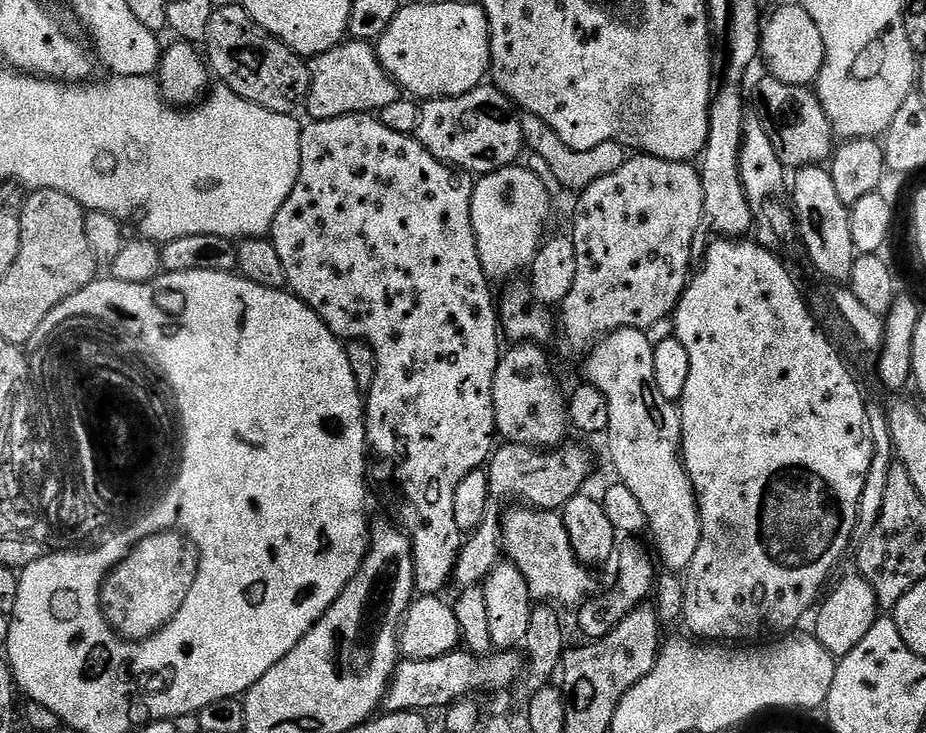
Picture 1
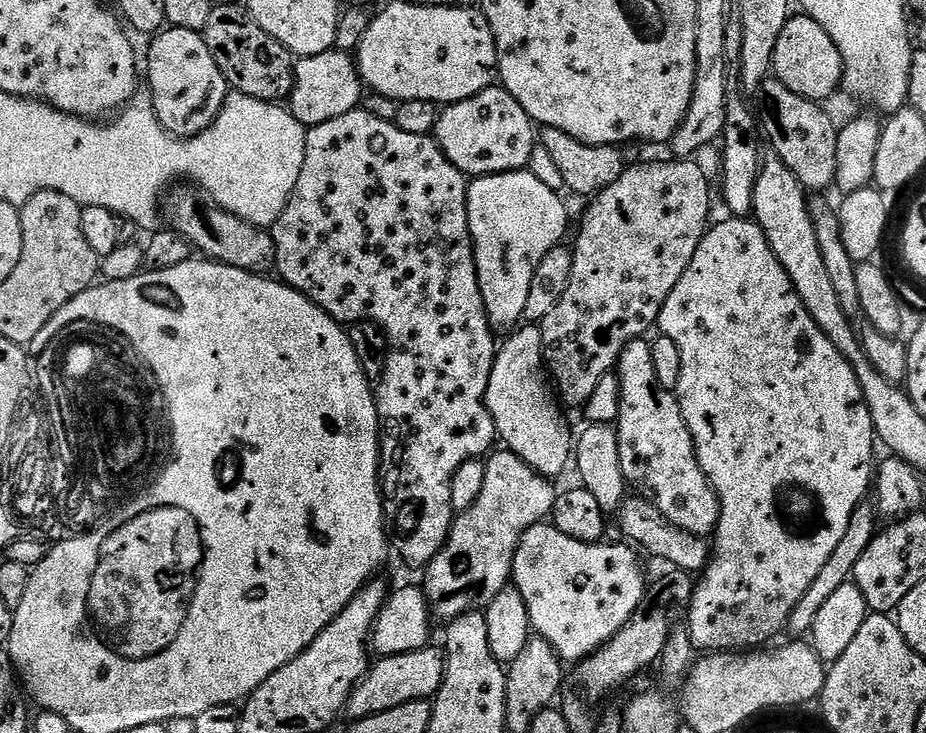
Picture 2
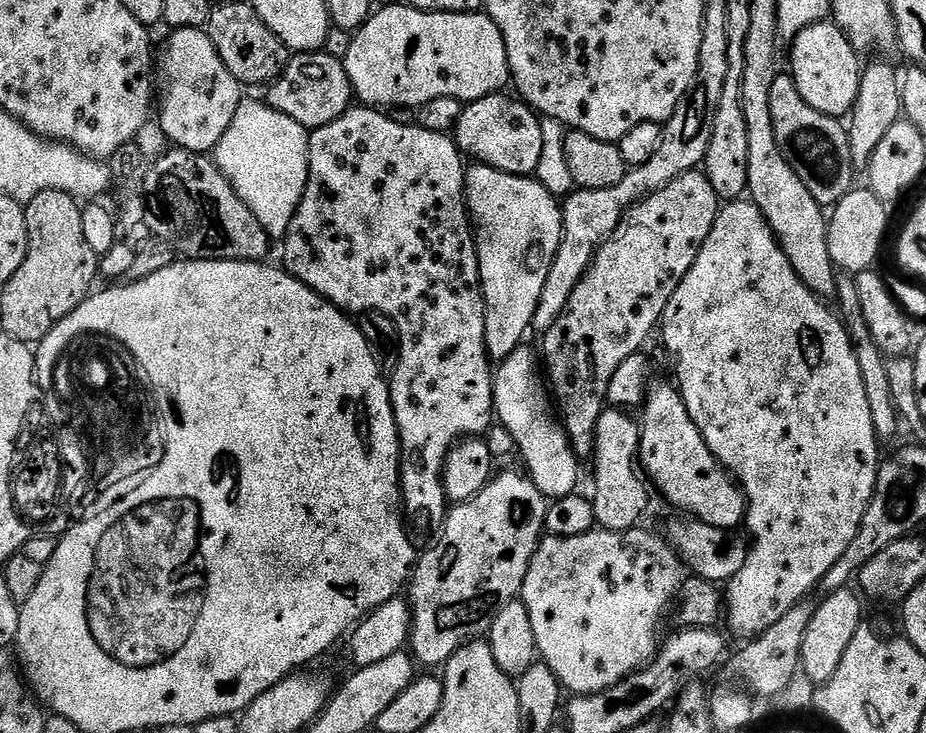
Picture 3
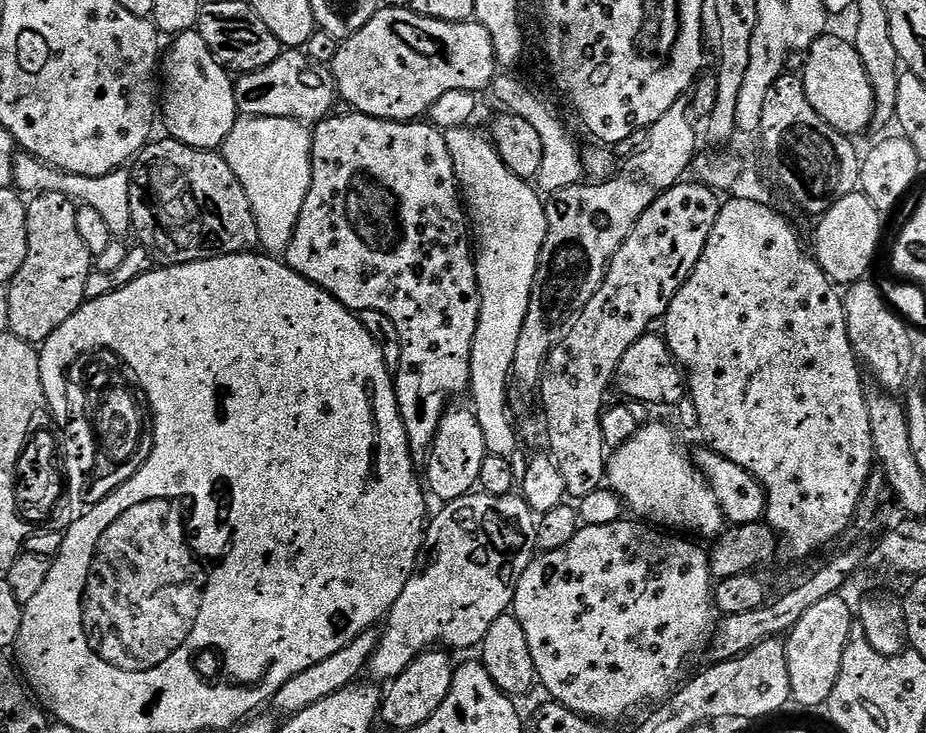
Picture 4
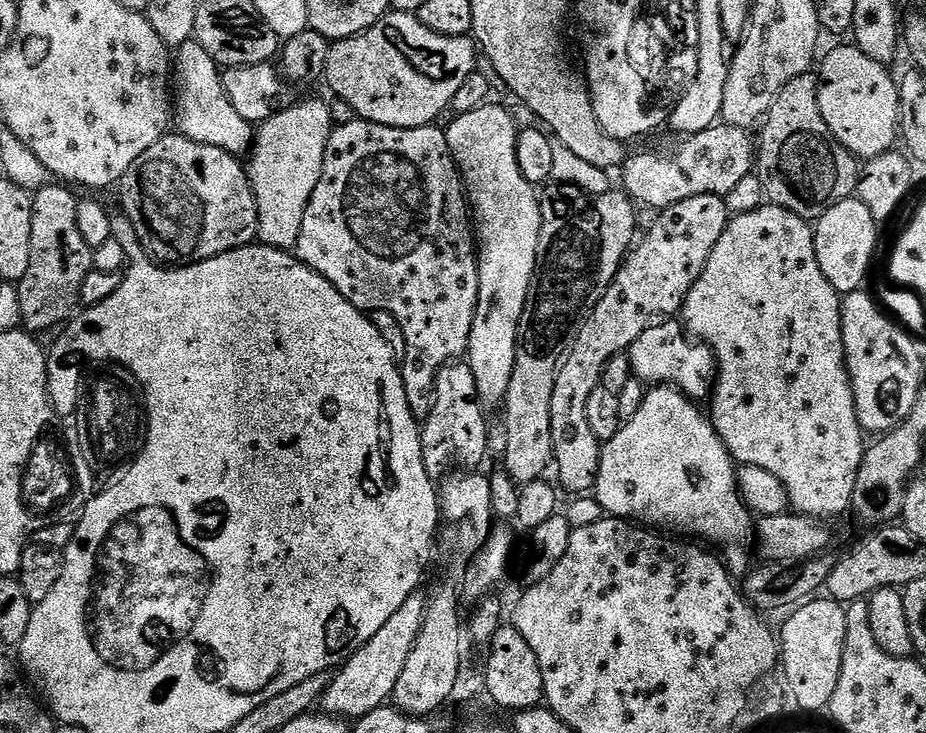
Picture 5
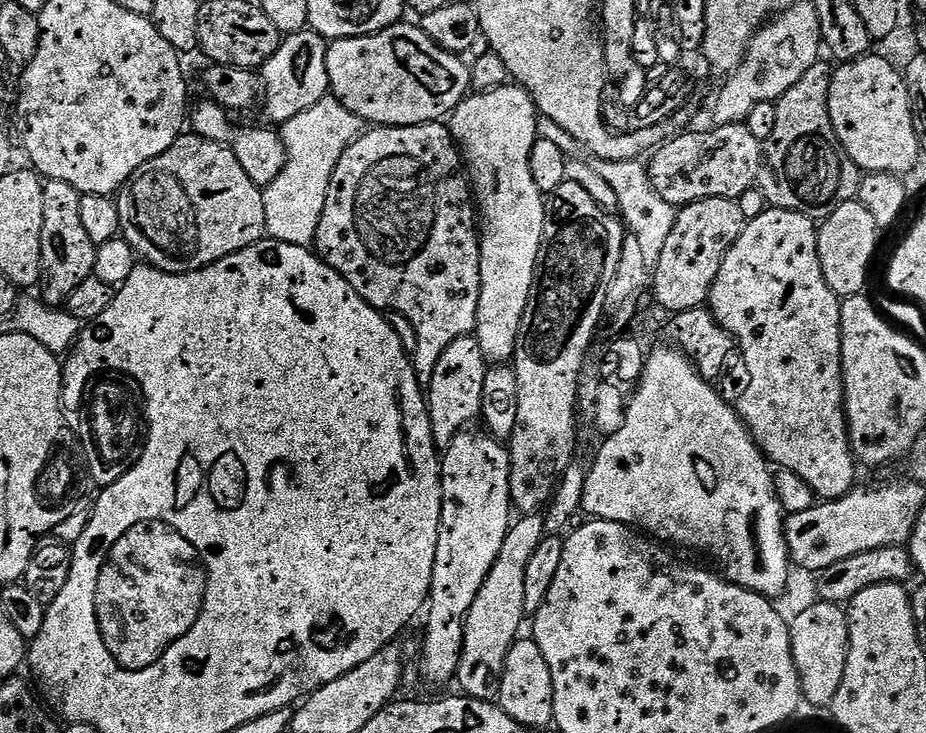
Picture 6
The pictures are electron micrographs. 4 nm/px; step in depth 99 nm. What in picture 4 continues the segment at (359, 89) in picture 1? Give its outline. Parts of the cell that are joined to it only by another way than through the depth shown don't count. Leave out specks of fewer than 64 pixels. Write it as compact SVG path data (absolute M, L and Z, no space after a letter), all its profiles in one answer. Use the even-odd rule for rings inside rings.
M288 50L270 66L257 72L245 72L235 81L236 111L241 117L288 118L301 122L319 122L338 104L336 75L327 63L314 59L307 51Z

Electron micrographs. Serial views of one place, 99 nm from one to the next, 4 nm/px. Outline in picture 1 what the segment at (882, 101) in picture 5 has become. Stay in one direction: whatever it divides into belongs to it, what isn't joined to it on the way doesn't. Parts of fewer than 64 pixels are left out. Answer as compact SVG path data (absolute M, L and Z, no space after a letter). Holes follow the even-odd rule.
M799 3L784 4L772 17L765 19L760 33L760 55L767 75L790 86L807 88L815 85L824 65L822 33L814 26L814 18L800 8Z

